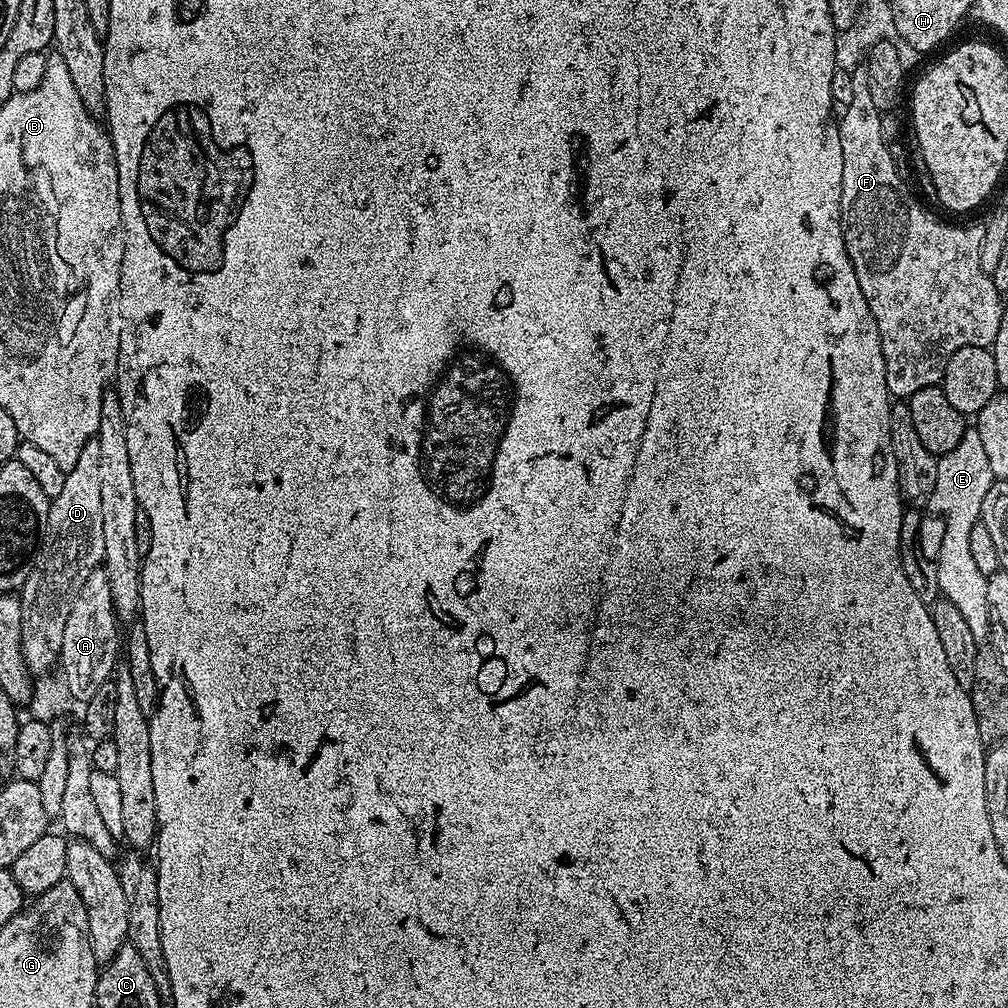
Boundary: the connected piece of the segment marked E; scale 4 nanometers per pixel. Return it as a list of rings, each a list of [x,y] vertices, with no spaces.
[[[966,430],[958,446],[937,459],[930,501],[931,507],[936,507],[944,519],[944,533],[940,536],[940,556],[935,557],[940,594],[943,599],[954,602],[955,609],[962,614],[962,618],[966,618],[977,642],[989,639],[990,606],[986,602],[988,577],[982,574],[982,570],[978,570],[974,557],[970,555],[970,530],[974,530],[980,519],[982,498],[985,498],[993,481],[990,458],[986,458],[982,438],[975,430]]]

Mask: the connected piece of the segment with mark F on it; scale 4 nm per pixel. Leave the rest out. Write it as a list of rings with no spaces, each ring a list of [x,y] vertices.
[[[856,70],[851,75],[854,98],[843,109],[844,117],[838,120],[842,142],[840,225],[844,249],[854,266],[854,274],[858,274],[858,286],[862,286],[866,306],[870,306],[870,314],[874,314],[874,322],[878,322],[889,397],[907,398],[918,390],[937,387],[946,370],[948,356],[956,350],[966,346],[991,346],[1006,304],[1002,293],[995,289],[991,275],[982,270],[982,261],[978,258],[982,251],[983,223],[947,224],[912,197],[884,141],[882,109],[874,106],[863,71]]]

